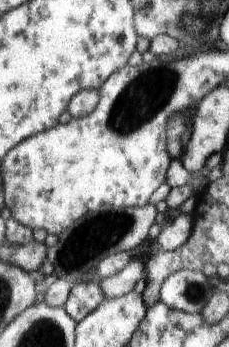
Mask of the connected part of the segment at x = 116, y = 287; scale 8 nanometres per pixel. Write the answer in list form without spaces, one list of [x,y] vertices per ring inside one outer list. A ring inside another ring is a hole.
[[[134,259],[120,270],[116,275],[98,279],[98,285],[102,288],[106,298],[119,298],[129,294],[139,279],[145,275],[145,264],[140,259]]]

